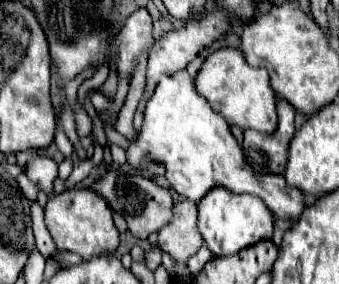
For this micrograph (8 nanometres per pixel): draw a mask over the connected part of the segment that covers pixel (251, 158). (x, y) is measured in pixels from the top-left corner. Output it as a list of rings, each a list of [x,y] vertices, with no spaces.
[[[277,99],[277,129],[271,135],[245,135],[241,149],[247,163],[257,173],[283,175],[287,147],[295,135],[295,109],[285,99]]]

